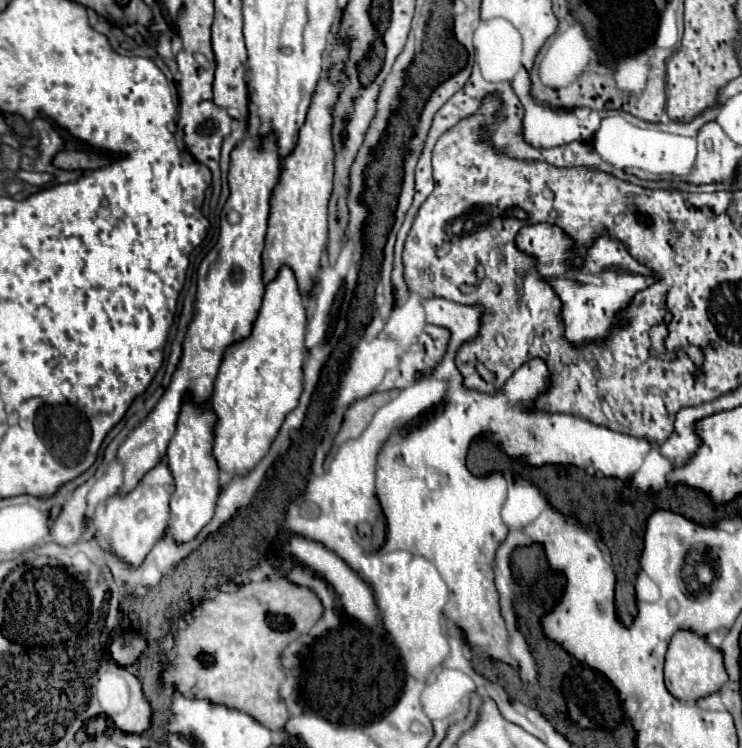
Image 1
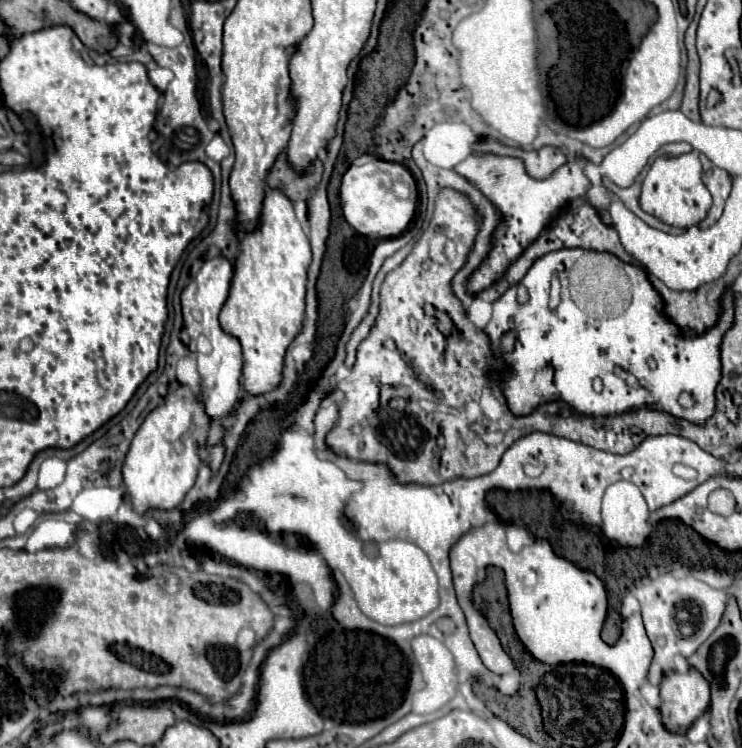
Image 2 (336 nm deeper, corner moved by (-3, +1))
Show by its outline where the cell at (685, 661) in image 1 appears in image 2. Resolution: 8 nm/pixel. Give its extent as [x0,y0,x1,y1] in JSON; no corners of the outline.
[661,668,709,732]

